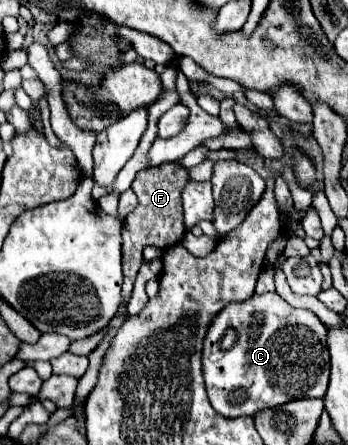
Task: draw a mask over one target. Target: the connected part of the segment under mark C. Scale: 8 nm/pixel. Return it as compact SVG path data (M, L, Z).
M277 293L253 295L245 303L231 303L227 309L223 309L223 313L215 317L203 341L203 379L213 409L223 417L253 417L259 409L275 407L293 399L325 397L329 385L327 327L315 313L291 307Z

